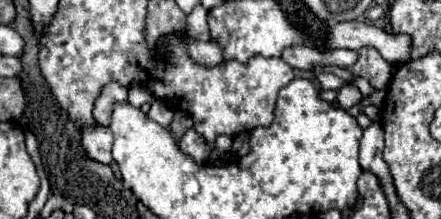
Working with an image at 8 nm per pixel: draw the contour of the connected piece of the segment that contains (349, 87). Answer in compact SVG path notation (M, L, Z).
M324 67L324 69L314 69L314 73L320 73L320 71L332 71L334 75L338 75L344 85L338 89L338 103L348 111L350 107L354 107L356 103L362 101L362 95L358 91L358 87L354 85L354 75L348 71L348 69L340 69L340 67Z

